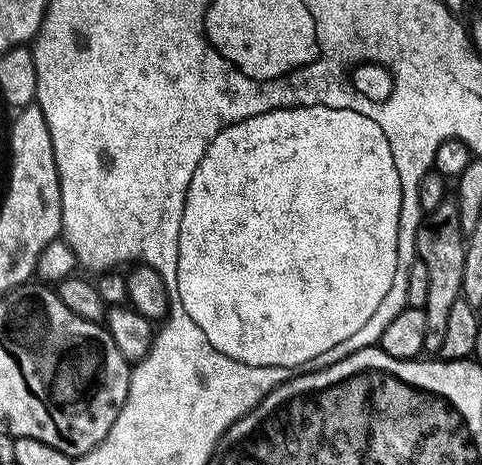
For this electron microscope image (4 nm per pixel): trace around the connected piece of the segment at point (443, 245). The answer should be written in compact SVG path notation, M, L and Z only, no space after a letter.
M453 200L443 201L440 207L436 207L425 218L424 224L418 230L417 256L428 267L428 299L426 300L426 338L424 350L427 354L441 354L444 343L444 327L448 327L448 311L452 311L452 303L456 303L462 297L462 280L464 279L464 263L466 262L466 241L460 227L458 218L458 206Z

